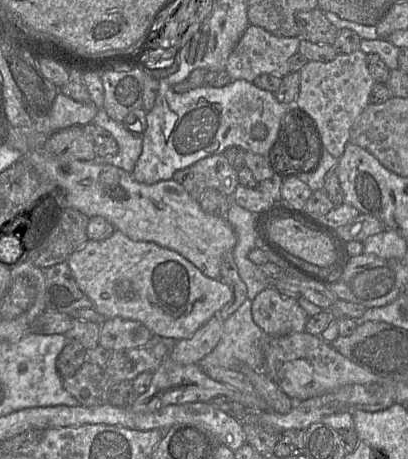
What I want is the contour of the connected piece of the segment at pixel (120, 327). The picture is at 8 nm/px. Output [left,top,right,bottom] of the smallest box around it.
[99,317,154,351]

